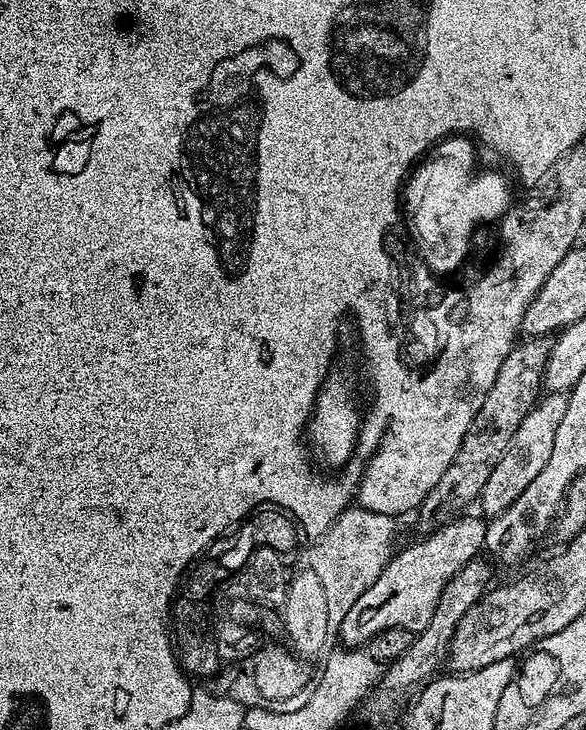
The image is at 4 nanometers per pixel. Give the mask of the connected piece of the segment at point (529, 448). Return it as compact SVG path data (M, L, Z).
M548 392L543 398L537 399L532 409L518 422L518 430L514 430L514 438L510 438L510 446L502 458L498 458L498 466L494 466L490 478L486 478L486 486L480 492L478 508L485 517L501 516L509 506L534 482L534 477L542 471L542 466L550 462L550 454L554 450L554 433L562 422L562 414L566 414L568 396L562 392Z

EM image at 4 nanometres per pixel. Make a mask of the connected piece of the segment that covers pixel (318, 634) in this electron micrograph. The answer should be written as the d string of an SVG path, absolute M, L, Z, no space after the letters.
M349 506L325 530L323 536L305 548L304 557L292 573L294 583L288 599L288 629L292 636L292 652L275 648L248 660L248 664L244 664L244 672L240 672L240 677L232 687L234 699L239 704L244 705L245 709L261 708L275 712L302 710L306 693L316 687L328 655L337 647L342 618L346 618L346 614L350 614L350 606L354 606L354 602L358 602L358 598L362 598L362 594L366 594L366 590L374 586L378 574L382 574L388 561L392 559L396 524L397 521L386 514L374 514L359 506Z

